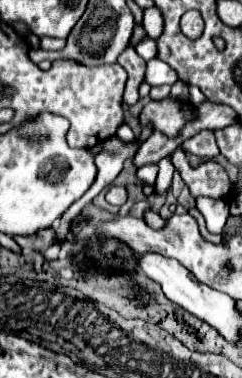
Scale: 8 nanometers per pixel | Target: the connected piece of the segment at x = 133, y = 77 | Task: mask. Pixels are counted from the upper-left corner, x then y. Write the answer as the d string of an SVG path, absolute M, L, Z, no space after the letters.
M135 47L133 49L125 49L121 55L119 55L119 65L127 71L127 83L125 83L125 93L123 93L123 99L127 105L135 103L139 99L139 83L143 81L143 73L145 73L145 59L141 59L137 53L135 53Z

